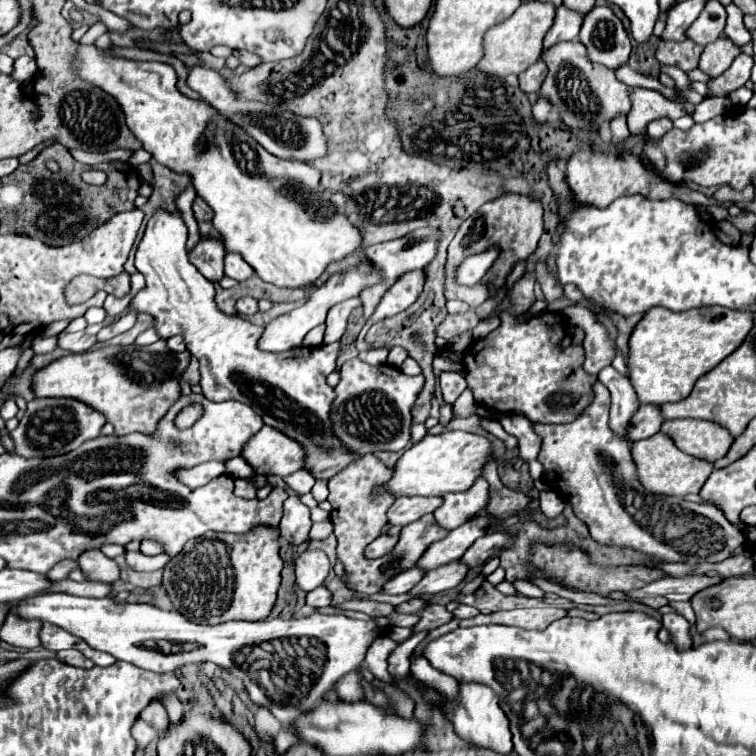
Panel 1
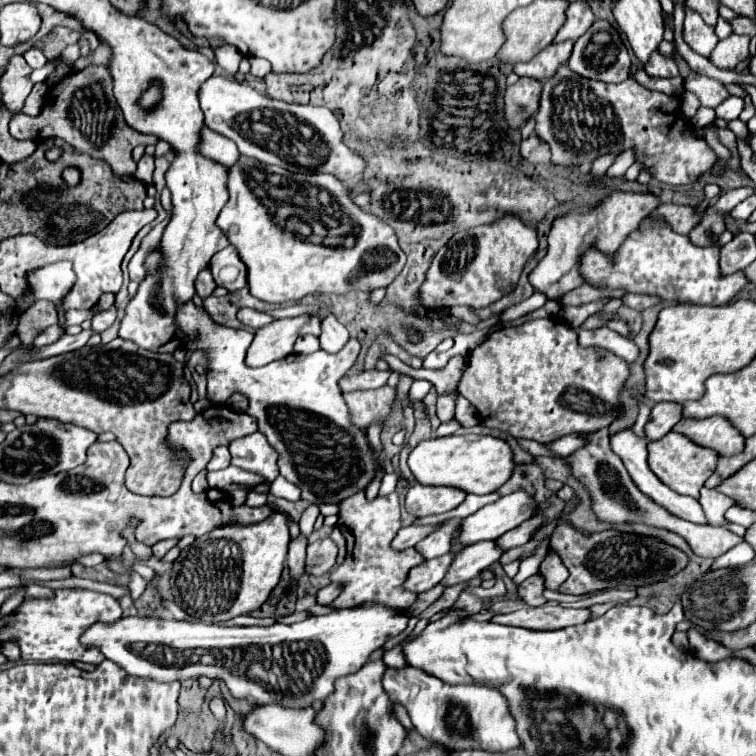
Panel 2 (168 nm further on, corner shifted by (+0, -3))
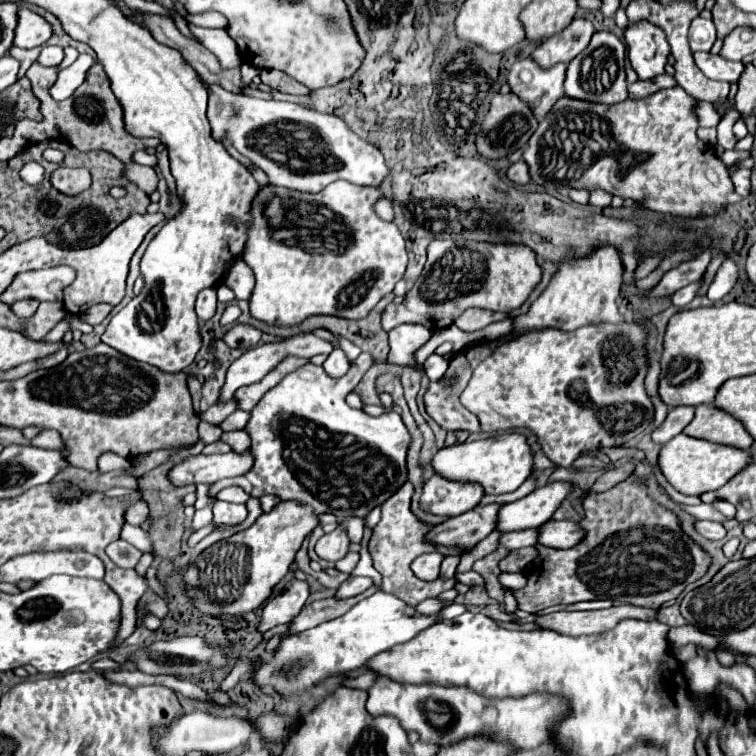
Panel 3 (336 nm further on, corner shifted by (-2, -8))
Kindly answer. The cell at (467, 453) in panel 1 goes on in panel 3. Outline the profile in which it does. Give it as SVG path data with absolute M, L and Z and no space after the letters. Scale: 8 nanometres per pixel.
M500 434L496 438L444 446L434 454L430 464L438 476L456 482L472 480L480 484L486 494L504 494L504 492L514 492L530 476L532 452L522 434Z

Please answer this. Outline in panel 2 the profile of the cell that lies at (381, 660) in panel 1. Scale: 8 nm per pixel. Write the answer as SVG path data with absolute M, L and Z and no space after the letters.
M414 667L386 669L382 683L390 701L406 707L416 731L424 739L442 743L454 751L510 751L520 747L520 737L516 733L516 721L510 713L508 699L496 689L484 685L448 685Z

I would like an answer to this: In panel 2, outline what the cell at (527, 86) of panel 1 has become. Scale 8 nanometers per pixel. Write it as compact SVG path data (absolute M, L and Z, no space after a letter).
M518 79L504 93L504 121L508 129L520 129L536 115L542 85L536 79Z

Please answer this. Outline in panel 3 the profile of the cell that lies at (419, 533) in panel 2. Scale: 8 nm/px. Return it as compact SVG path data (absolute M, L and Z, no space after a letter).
M488 504L488 506L476 506L452 518L446 518L444 522L428 530L426 540L430 544L440 544L446 548L460 548L462 552L472 550L478 542L482 542L494 530L498 510L500 510L500 504Z

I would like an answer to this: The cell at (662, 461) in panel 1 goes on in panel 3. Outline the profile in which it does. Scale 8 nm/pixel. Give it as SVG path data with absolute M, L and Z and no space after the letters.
M686 434L674 436L668 444L662 446L658 456L658 466L662 476L672 484L680 494L700 496L708 490L718 490L732 476L736 476L748 464L748 452L742 452L732 446L720 446L714 442L704 442L698 438L690 438Z

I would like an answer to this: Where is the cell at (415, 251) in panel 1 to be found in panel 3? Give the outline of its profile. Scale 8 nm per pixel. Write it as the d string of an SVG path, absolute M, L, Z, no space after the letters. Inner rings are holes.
M336 180L332 184L328 184L322 192L318 194L310 194L310 192L292 192L290 188L280 188L280 186L274 186L274 184L266 184L258 190L258 196L254 196L252 200L252 208L250 208L250 226L248 226L248 240L246 240L246 246L244 246L244 254L242 254L242 260L254 270L256 274L256 288L252 292L252 298L250 298L250 314L258 320L264 320L264 322L270 322L270 324L282 324L282 326L290 326L290 324L296 324L300 320L304 320L306 316L312 316L312 314L334 314L334 316L342 316L342 318L352 318L352 320L358 320L358 318L364 318L376 304L382 296L390 294L394 290L394 284L404 276L404 270L406 270L406 262L408 262L408 256L406 256L406 246L404 246L404 238L400 236L400 230L396 228L394 222L386 222L382 218L376 216L376 212L372 210L372 204L380 198L380 190L378 188L368 188L368 186L354 186L350 182L344 182L344 180ZM294 244L324 244L318 252L308 252L300 246L294 246Z

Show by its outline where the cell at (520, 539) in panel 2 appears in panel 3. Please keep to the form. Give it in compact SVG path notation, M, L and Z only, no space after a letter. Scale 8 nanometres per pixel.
M548 520L538 530L538 544L550 548L572 548L584 538L584 532L574 522Z

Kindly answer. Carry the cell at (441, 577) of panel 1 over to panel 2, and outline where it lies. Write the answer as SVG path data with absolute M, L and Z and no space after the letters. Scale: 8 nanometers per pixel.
M478 541L468 545L466 551L462 551L462 555L454 557L454 563L446 573L446 579L442 581L442 585L450 587L478 577L478 573L490 567L494 561L498 561L500 555L502 555L502 549L500 545L496 545L496 541Z

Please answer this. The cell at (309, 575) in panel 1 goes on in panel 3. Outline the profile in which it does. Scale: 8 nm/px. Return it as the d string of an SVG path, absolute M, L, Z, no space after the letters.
M338 526L334 532L324 534L324 536L316 542L316 554L318 554L322 560L336 562L336 560L340 560L340 558L346 556L348 544L350 544L350 540L348 540L346 532Z

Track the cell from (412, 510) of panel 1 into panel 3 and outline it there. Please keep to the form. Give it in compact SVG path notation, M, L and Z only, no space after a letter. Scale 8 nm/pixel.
M432 476L424 484L420 496L420 508L424 512L448 518L470 510L480 502L482 496L484 490L480 484L462 484L446 480L442 476Z

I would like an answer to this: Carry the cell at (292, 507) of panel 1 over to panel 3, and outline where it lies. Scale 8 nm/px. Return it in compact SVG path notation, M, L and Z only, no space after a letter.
M290 580L288 588L284 590L282 596L270 598L268 604L264 606L262 612L262 624L260 624L260 632L266 632L278 624L286 624L292 622L294 616L300 614L300 610L304 608L306 600L308 600L310 588L308 582L304 580Z

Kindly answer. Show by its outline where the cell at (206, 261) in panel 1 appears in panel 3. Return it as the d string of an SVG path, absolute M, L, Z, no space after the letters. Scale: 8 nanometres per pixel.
M204 288L196 300L196 314L200 322L206 322L216 312L216 288Z

